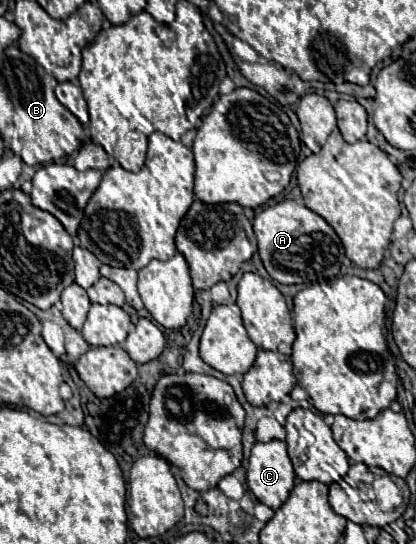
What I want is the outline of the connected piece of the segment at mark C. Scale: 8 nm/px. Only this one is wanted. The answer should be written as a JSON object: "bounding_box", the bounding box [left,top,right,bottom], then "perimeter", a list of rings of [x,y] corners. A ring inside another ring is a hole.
{"bounding_box":[246,442,294,510],"perimeter":[[[256,442],[246,470],[246,484],[262,504],[278,510],[294,488],[294,468],[286,452],[286,442]]]}

